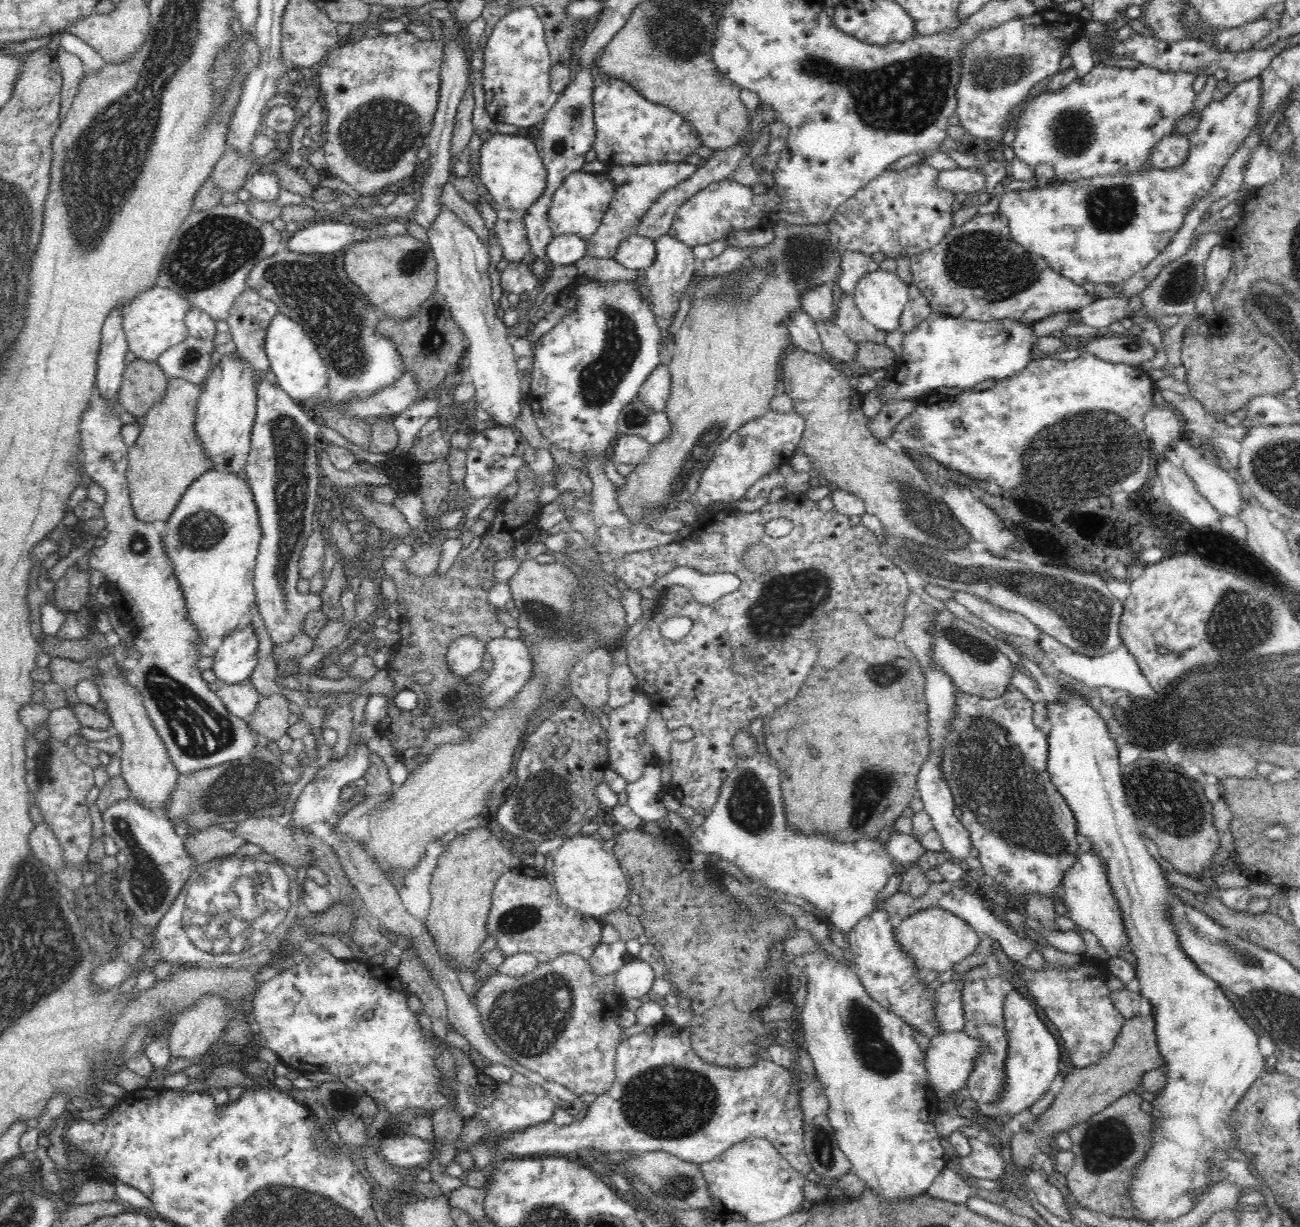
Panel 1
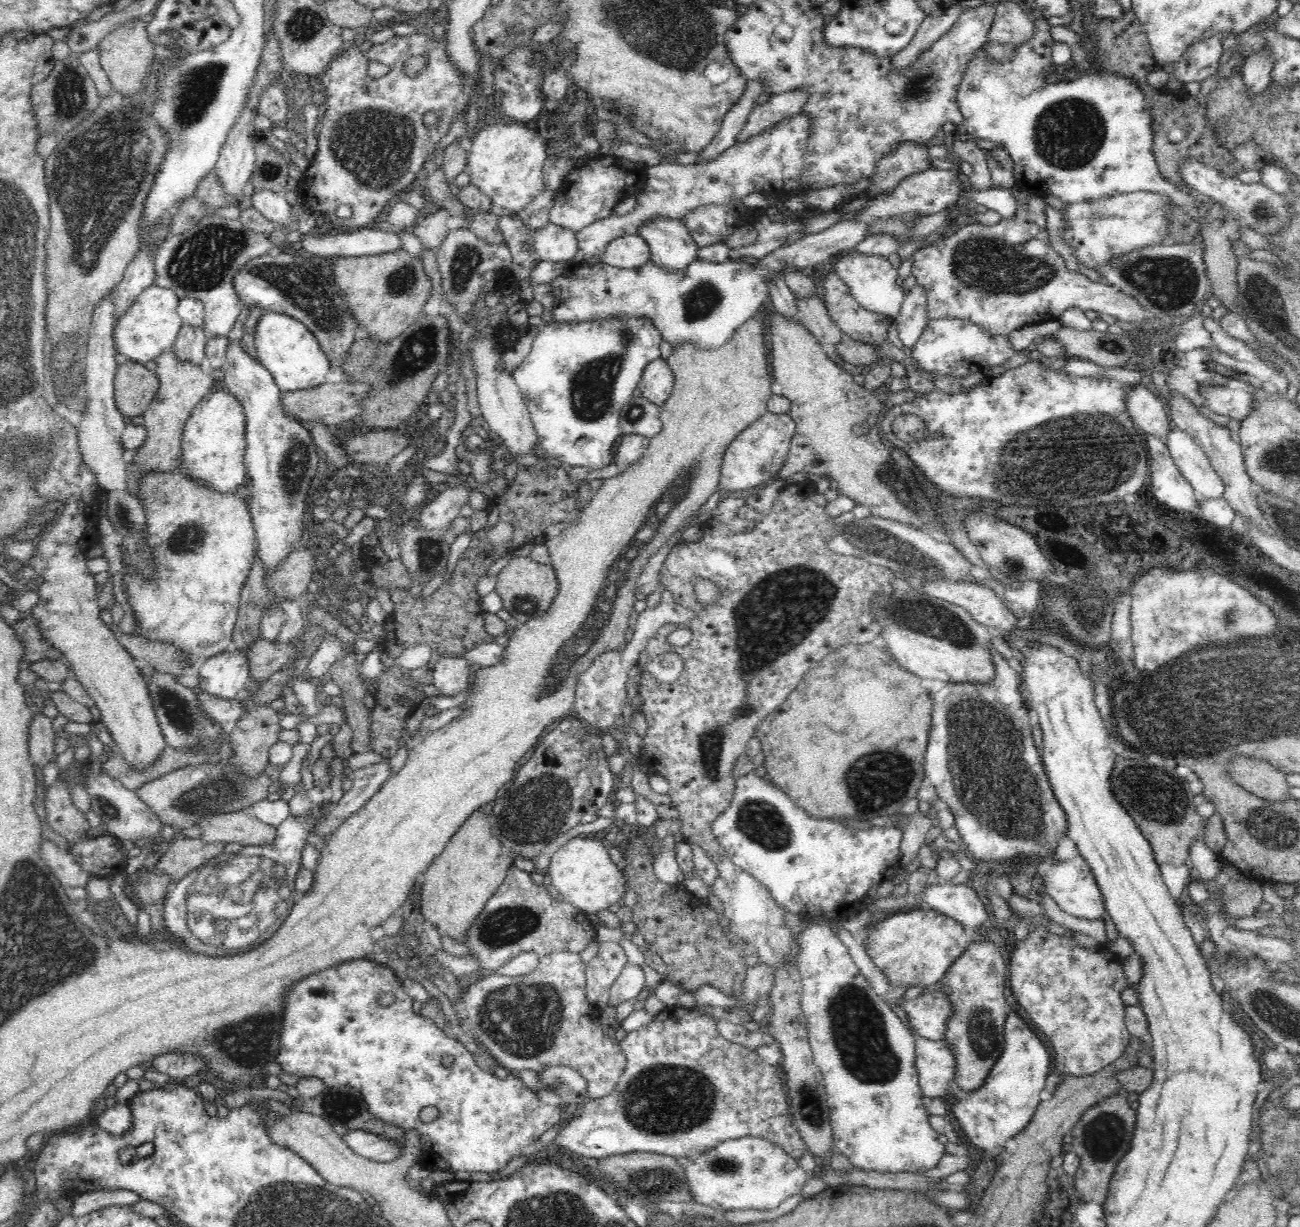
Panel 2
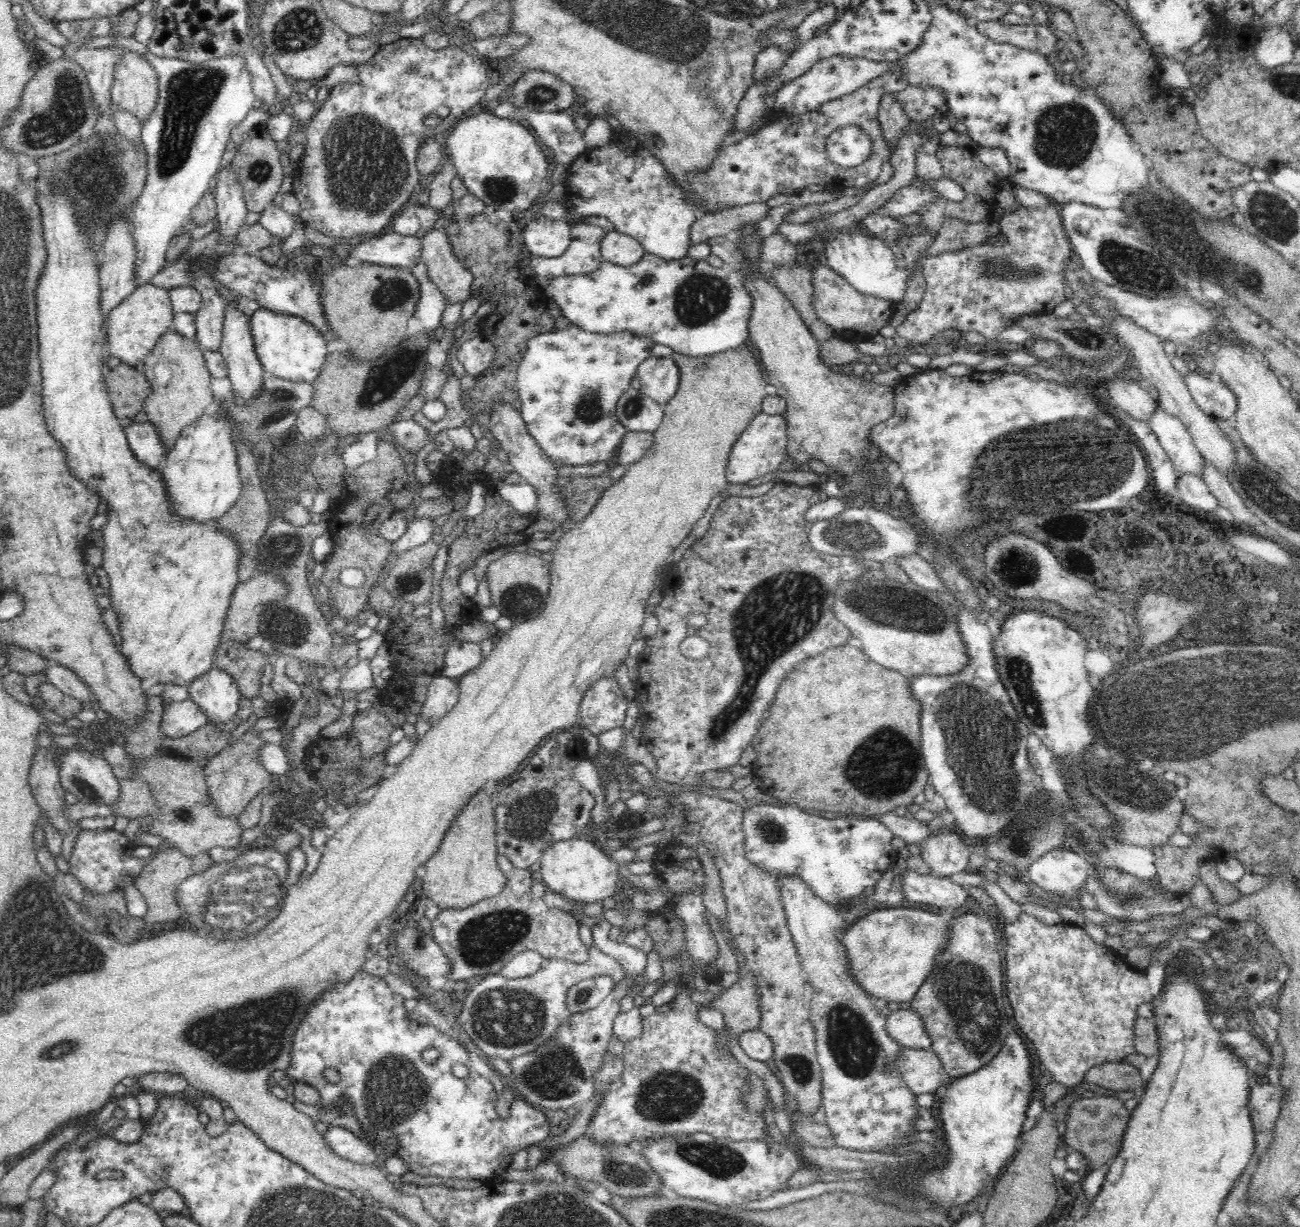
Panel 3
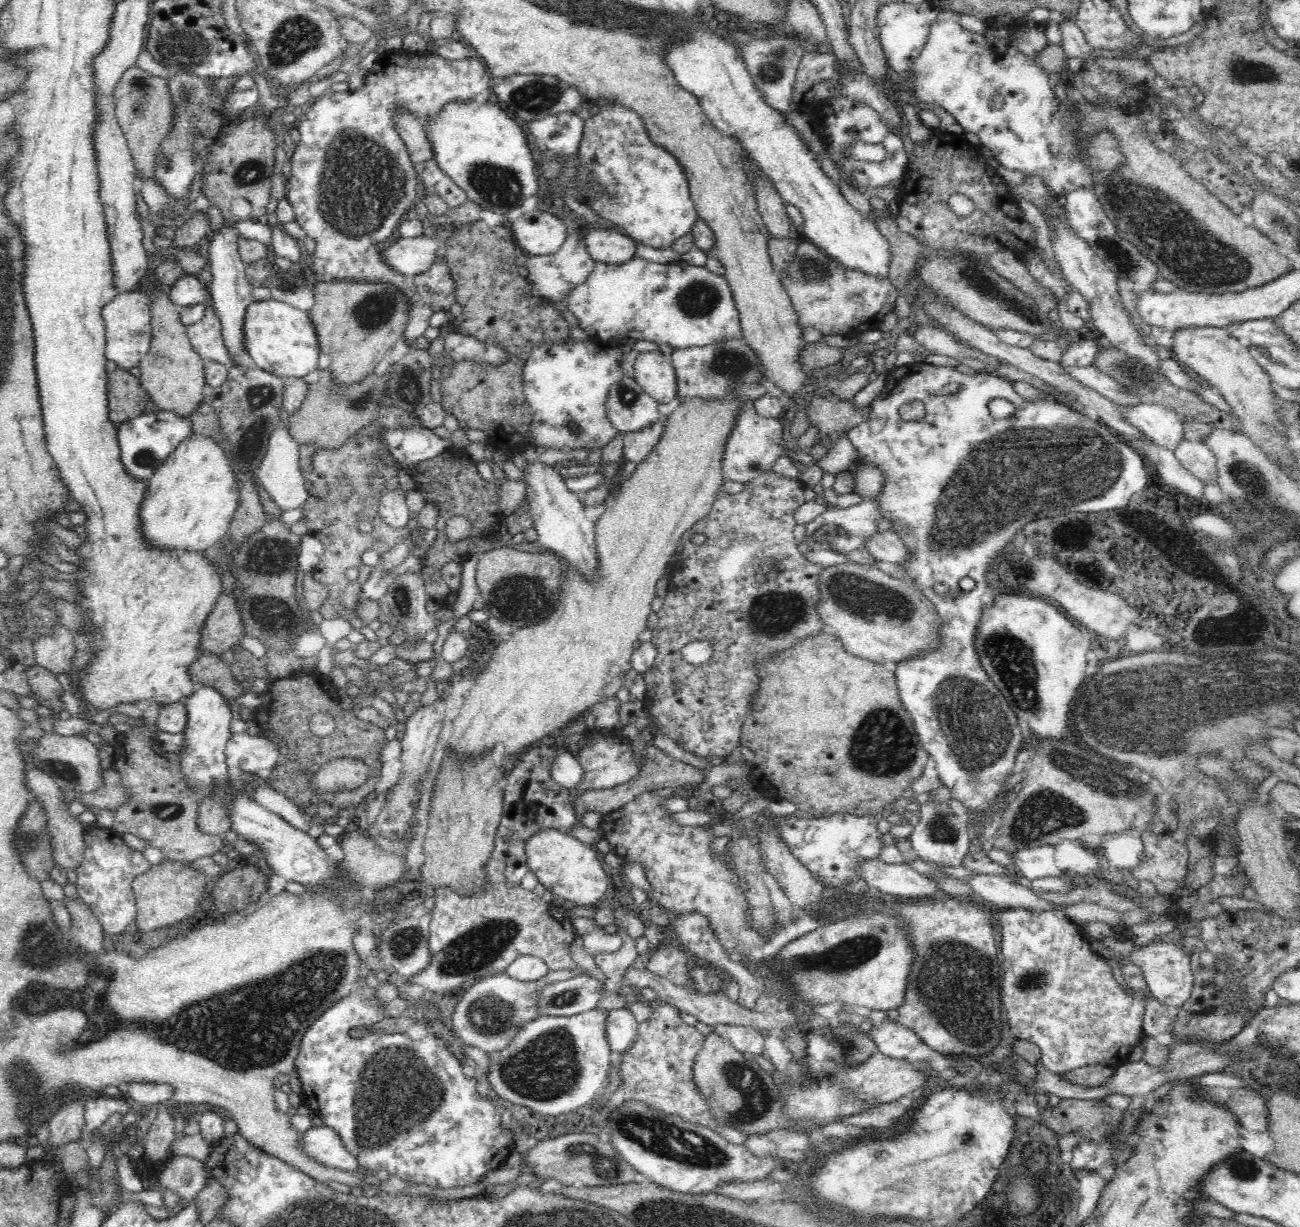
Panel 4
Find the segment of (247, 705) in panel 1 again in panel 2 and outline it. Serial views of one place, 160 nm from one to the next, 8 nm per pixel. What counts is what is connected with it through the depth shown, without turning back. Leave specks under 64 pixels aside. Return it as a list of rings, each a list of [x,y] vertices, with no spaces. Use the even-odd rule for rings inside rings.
[[[200,692],[197,694],[199,704],[214,722],[220,724],[230,725],[240,720],[246,714],[243,702],[237,698],[232,700],[224,700],[217,696],[212,696],[207,692]]]

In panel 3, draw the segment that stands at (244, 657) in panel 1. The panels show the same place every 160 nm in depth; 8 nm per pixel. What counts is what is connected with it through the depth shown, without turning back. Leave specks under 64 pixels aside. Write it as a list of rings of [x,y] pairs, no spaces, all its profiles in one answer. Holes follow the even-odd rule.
[[[213,667],[193,680],[188,690],[189,698],[217,730],[222,730],[222,726],[236,716],[241,694],[236,681],[227,672]]]

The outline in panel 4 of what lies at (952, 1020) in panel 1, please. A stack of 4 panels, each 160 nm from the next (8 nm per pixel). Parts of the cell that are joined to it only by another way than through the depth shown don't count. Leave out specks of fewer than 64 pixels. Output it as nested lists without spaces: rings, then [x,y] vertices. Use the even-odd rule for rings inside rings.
[[[888,1018],[879,1025],[874,1025],[867,1032],[867,1037],[876,1043],[879,1052],[884,1056],[904,1059],[908,1063],[914,1062],[910,1059],[910,1054],[923,1042],[911,1028]]]

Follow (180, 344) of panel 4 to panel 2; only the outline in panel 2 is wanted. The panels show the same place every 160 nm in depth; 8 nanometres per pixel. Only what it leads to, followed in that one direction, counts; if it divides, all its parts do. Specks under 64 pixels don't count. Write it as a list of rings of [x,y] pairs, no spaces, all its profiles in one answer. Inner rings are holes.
[[[173,346],[157,356],[154,362],[156,362],[156,368],[153,373],[160,380],[160,386],[158,394],[143,413],[144,427],[147,429],[148,436],[146,436],[147,440],[142,449],[137,452],[135,462],[128,466],[127,489],[134,496],[139,495],[139,480],[148,471],[179,470],[184,426],[190,419],[194,408],[201,404],[202,399],[214,392],[217,385],[206,366],[180,361],[174,353]]]

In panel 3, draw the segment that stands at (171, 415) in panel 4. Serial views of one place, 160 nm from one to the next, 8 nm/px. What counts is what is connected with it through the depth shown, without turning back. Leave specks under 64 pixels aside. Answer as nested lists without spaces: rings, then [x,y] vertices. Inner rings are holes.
[[[134,423],[125,428],[128,443],[138,463],[158,469],[161,461],[167,459],[167,449],[162,445],[160,433],[154,424]]]

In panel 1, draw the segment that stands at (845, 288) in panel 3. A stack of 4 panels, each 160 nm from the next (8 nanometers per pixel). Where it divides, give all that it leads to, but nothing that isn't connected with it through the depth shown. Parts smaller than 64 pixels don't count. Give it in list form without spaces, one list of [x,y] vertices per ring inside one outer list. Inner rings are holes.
[[[843,292],[837,307],[834,321],[850,340],[856,343],[884,344],[887,332],[876,328],[862,316],[852,293]]]

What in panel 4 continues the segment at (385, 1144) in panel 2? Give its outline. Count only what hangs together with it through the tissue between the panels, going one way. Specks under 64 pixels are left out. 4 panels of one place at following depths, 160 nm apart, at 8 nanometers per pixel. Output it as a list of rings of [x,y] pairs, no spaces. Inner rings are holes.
[[[329,1126],[311,1127],[300,1134],[302,1151],[312,1160],[338,1170],[359,1171],[358,1161],[344,1148],[340,1135]]]

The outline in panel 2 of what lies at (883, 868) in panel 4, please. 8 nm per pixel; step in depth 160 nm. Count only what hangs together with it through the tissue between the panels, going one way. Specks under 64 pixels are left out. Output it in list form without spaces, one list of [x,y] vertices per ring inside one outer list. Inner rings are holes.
[[[940,881],[924,888],[921,896],[925,907],[948,915],[962,926],[983,930],[988,914],[977,893],[965,884]]]

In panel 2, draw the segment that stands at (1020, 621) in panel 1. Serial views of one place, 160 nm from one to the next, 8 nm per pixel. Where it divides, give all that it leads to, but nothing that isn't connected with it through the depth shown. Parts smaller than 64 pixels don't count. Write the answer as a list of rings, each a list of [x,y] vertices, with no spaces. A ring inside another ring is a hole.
[[[936,577],[923,580],[922,589],[929,595],[965,608],[972,618],[997,633],[1010,632],[1020,621],[994,590],[978,583]]]

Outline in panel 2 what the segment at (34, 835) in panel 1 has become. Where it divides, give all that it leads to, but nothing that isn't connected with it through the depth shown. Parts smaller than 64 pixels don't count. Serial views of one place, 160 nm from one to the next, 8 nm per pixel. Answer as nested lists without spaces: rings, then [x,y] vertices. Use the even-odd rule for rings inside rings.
[[[45,838],[40,846],[40,857],[47,863],[49,870],[60,881],[63,889],[71,887],[85,887],[91,880],[92,875],[88,872],[83,872],[82,867],[74,861],[71,851],[64,851],[62,847],[58,847],[56,843]]]

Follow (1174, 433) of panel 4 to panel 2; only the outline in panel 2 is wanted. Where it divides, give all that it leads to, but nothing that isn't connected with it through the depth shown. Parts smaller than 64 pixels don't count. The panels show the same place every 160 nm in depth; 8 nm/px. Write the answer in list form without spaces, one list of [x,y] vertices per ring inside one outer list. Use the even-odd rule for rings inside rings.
[[[1173,426],[1164,441],[1176,467],[1193,486],[1197,500],[1223,497],[1222,479],[1190,434]]]

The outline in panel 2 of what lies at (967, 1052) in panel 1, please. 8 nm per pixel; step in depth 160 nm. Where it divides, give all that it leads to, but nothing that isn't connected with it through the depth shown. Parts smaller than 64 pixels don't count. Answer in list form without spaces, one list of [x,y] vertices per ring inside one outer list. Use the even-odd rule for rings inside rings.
[[[915,1037],[916,1068],[924,1096],[944,1097],[948,1084],[954,1081],[955,1056],[946,1040]]]

